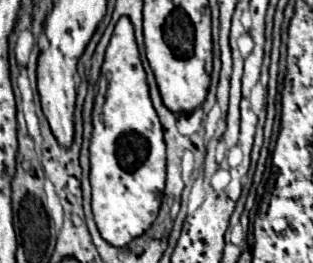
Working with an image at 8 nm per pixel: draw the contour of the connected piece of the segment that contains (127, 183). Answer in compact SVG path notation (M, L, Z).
M127 16L119 18L101 66L89 160L97 228L109 244L127 246L155 222L165 190L163 128L149 98L147 76L139 58L133 24Z

